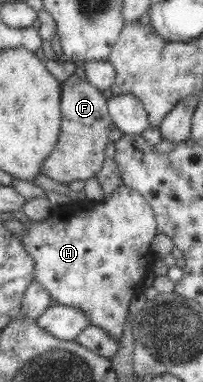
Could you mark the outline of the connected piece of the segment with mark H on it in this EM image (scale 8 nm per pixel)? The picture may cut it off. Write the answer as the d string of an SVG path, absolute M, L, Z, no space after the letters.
M123 185L105 201L71 202L60 207L48 219L24 224L27 232L22 237L23 244L36 260L34 281L41 283L58 304L89 313L94 325L120 339L126 329L126 317L129 317L132 301L146 287L146 279L151 275L156 260L152 241L160 231L151 203L137 189Z

